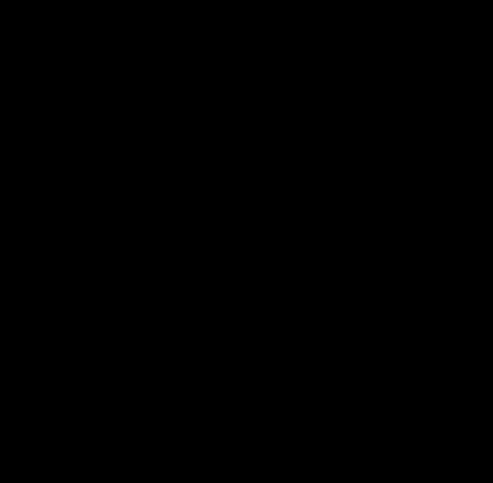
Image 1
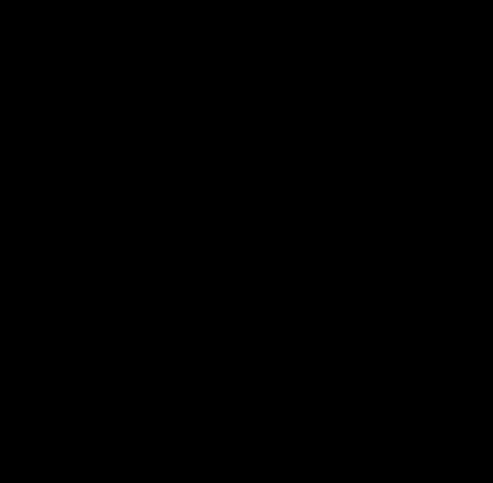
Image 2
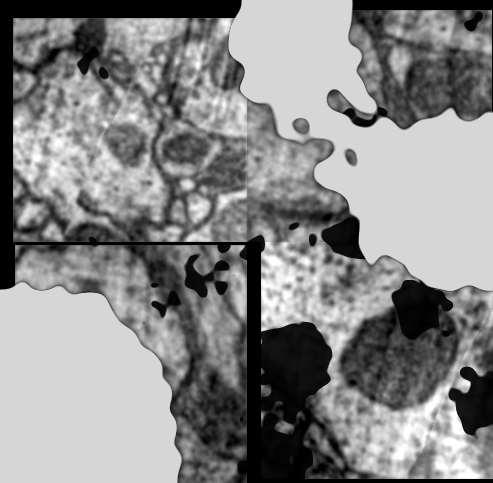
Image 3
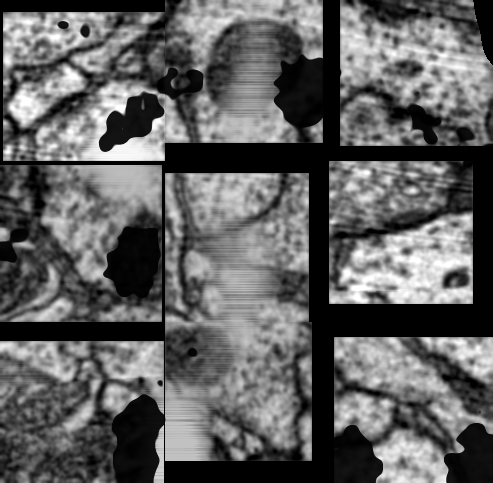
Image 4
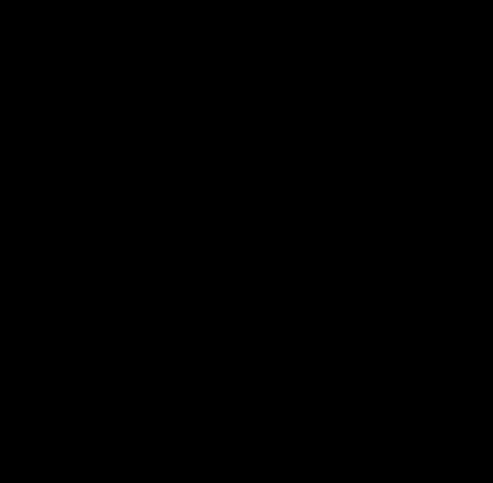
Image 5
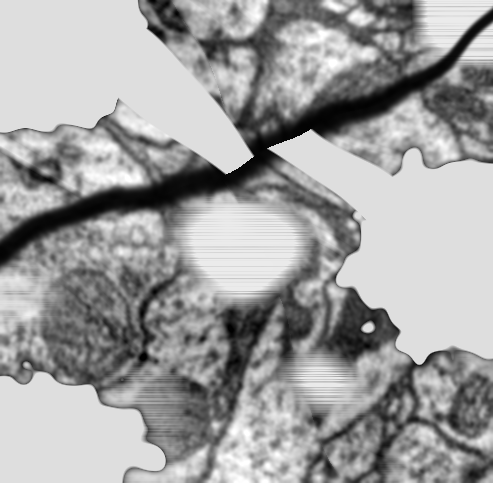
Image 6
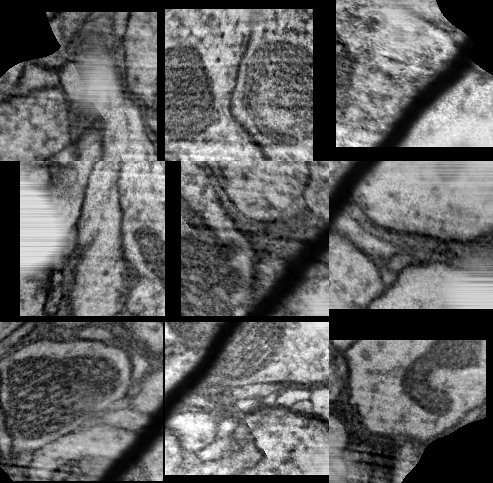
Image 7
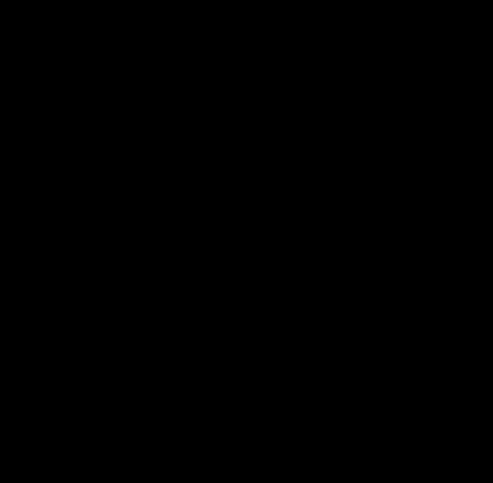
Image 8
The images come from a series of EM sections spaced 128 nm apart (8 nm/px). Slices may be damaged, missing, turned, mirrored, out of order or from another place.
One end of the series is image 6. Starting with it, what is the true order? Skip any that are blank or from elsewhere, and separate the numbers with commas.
6, 7, 4, 3

